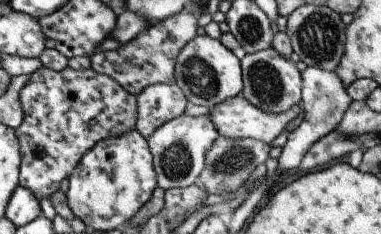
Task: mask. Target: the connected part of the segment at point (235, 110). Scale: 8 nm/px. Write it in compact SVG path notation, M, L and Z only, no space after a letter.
M238 94L208 108L207 116L218 136L230 139L252 138L270 145L270 141L300 111L300 106L294 104L279 114L266 113L250 105Z

